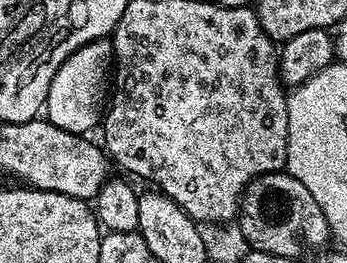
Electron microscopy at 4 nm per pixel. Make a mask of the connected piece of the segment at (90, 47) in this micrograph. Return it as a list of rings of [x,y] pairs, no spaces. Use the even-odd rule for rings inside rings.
[[[110,37],[98,38],[70,54],[57,68],[50,82],[44,113],[55,127],[67,132],[86,135],[102,119],[107,102],[107,80],[113,74],[113,42]]]

